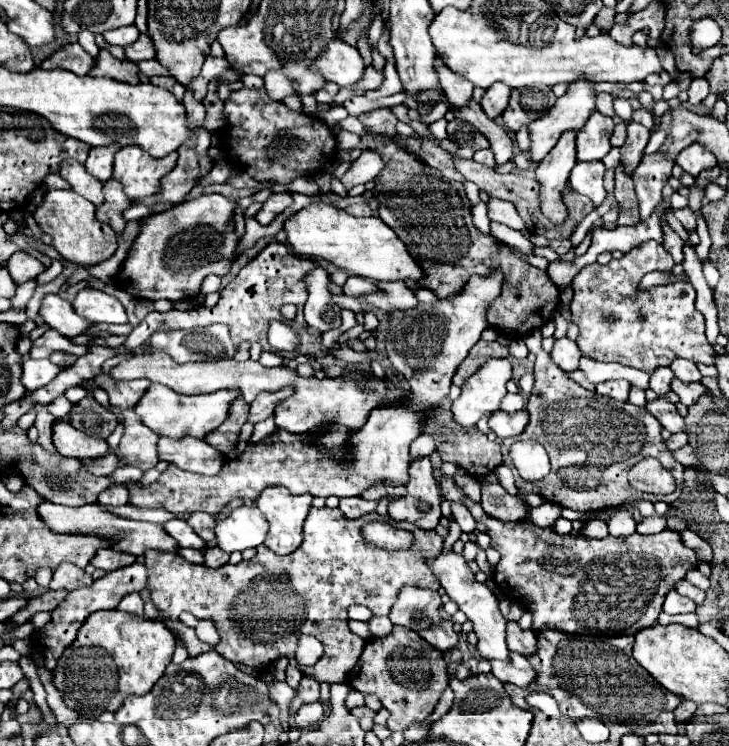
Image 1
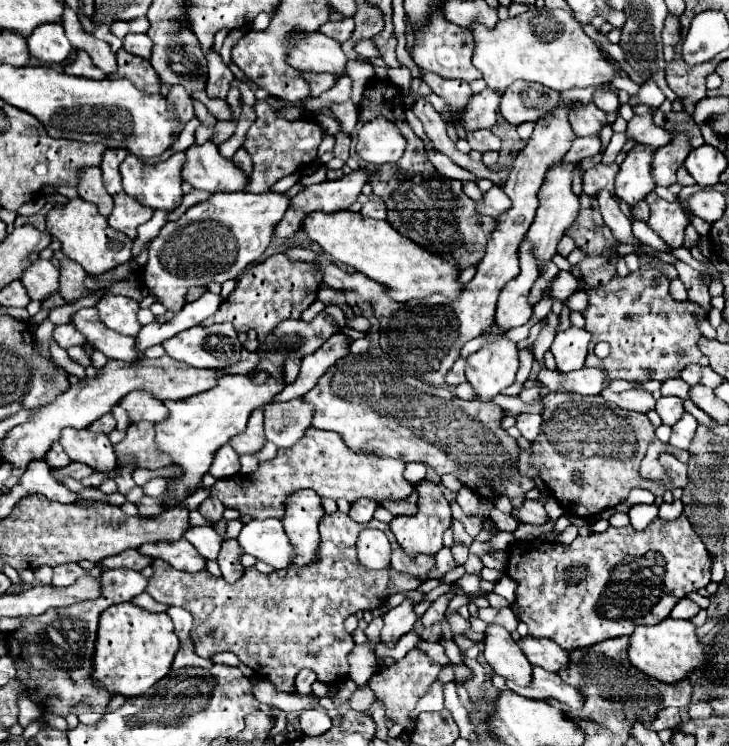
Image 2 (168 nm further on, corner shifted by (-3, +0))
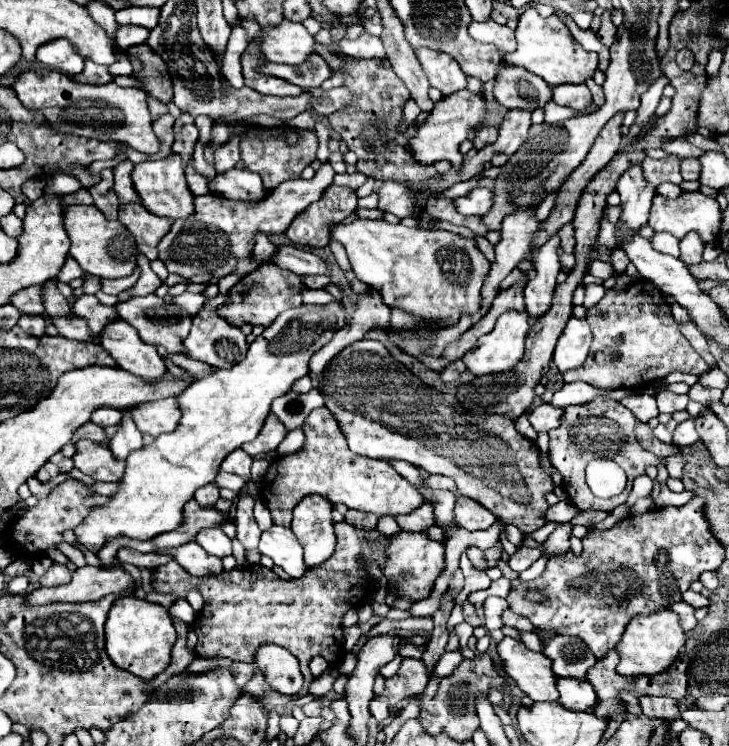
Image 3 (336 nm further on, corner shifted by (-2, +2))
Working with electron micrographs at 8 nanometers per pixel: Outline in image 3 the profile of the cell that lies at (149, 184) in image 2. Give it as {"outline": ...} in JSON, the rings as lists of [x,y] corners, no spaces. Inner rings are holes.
{"outline":[[[171,153],[169,157],[165,157],[161,161],[145,161],[145,163],[135,165],[131,179],[133,179],[133,187],[135,187],[141,203],[153,215],[171,217],[171,219],[185,219],[193,213],[193,195],[185,183],[183,161],[177,153]]]}

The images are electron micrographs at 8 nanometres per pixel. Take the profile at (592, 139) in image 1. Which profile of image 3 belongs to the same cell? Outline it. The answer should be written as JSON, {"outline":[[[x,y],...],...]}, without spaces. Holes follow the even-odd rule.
{"outline":[[[557,85],[553,87],[553,101],[577,111],[579,115],[587,115],[587,109],[591,107],[591,93],[587,85]]]}

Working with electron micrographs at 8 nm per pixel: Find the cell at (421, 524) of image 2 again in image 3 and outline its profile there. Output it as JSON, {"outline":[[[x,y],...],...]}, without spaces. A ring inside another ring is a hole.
{"outline":[[[399,531],[391,537],[391,543],[385,551],[385,555],[389,557],[389,561],[383,565],[383,575],[387,579],[395,579],[399,581],[399,591],[401,597],[411,599],[411,601],[419,601],[429,597],[435,579],[441,575],[445,563],[445,547],[439,541],[433,541],[431,537],[427,537],[427,531]]]}

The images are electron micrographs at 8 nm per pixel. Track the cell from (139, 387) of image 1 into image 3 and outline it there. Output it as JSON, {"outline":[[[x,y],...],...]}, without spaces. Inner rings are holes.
{"outline":[[[159,399],[151,403],[141,403],[129,409],[139,431],[149,433],[153,437],[161,433],[169,433],[177,427],[181,419],[181,411],[177,407],[177,399]]]}

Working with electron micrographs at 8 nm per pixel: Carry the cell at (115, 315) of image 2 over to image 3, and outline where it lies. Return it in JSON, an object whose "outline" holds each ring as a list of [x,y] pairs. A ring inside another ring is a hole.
{"outline":[[[143,295],[143,297],[131,297],[129,301],[121,301],[115,307],[117,307],[119,319],[127,321],[129,325],[133,325],[137,329],[139,337],[143,339],[143,343],[149,343],[153,347],[165,347],[169,353],[183,353],[181,341],[185,339],[185,335],[189,335],[191,317],[185,315],[185,313],[181,313],[175,305],[167,303],[165,299],[159,299],[157,295]],[[167,307],[175,309],[171,317],[163,315],[167,311]]]}

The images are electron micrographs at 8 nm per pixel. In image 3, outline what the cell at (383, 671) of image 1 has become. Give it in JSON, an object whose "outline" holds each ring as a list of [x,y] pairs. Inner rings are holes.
{"outline":[[[403,659],[401,669],[393,677],[385,679],[383,697],[387,701],[389,711],[393,713],[403,699],[423,693],[427,681],[429,681],[429,669],[421,659]]]}

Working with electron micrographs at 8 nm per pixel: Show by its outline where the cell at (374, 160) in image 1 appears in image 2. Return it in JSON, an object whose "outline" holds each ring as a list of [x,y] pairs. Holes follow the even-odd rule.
{"outline":[[[358,169],[344,175],[338,181],[324,181],[320,185],[306,187],[302,193],[292,197],[290,211],[286,211],[286,217],[278,223],[274,235],[282,239],[294,237],[302,229],[304,219],[314,211],[336,213],[348,209],[360,195],[366,181],[368,181],[366,171]]]}

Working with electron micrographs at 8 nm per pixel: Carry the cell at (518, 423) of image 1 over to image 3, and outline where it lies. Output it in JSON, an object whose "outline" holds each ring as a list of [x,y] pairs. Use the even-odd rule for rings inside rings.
{"outline":[[[539,405],[535,409],[531,409],[529,413],[529,423],[533,425],[533,429],[537,433],[541,431],[551,431],[555,427],[559,427],[559,417],[561,417],[563,409],[561,407],[551,407],[551,405]]]}

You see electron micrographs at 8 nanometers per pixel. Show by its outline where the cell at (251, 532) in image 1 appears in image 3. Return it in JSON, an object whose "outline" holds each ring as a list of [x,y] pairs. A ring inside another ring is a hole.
{"outline":[[[273,525],[271,529],[263,531],[259,541],[259,553],[271,557],[273,563],[291,577],[301,577],[307,571],[303,563],[301,543],[297,543],[297,537],[289,527]]]}

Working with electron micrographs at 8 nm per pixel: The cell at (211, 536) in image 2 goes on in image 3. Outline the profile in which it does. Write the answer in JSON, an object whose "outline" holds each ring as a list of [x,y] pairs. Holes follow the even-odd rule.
{"outline":[[[205,529],[201,533],[197,533],[195,541],[209,553],[215,557],[225,557],[231,555],[231,539],[221,531],[221,529]]]}

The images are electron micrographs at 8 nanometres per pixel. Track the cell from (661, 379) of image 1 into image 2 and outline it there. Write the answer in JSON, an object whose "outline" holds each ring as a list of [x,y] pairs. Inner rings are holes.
{"outline":[[[670,379],[662,383],[662,395],[678,395],[680,399],[690,399],[690,387],[682,379]]]}

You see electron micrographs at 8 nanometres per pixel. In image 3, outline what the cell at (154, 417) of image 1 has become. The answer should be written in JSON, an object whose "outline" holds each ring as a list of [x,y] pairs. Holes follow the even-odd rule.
{"outline":[[[289,309],[285,313],[281,313],[251,345],[247,351],[247,357],[233,365],[229,371],[227,369],[217,369],[211,377],[193,381],[191,387],[187,387],[179,397],[179,409],[183,413],[179,425],[175,431],[171,433],[163,433],[159,435],[149,447],[141,447],[139,451],[131,453],[127,457],[127,465],[125,465],[125,475],[121,479],[121,489],[119,493],[113,497],[111,503],[97,507],[77,529],[77,539],[79,543],[83,543],[85,547],[89,547],[93,553],[97,553],[105,541],[109,537],[133,537],[133,539],[151,539],[153,535],[165,533],[165,531],[173,531],[183,515],[183,505],[193,499],[193,493],[211,483],[219,471],[221,461],[237,447],[241,447],[247,441],[253,441],[257,437],[257,431],[263,427],[265,417],[269,415],[269,407],[271,401],[275,397],[285,395],[293,381],[299,377],[305,377],[309,371],[309,359],[315,351],[319,351],[325,343],[331,341],[331,337],[335,335],[335,331],[339,327],[345,325],[345,315],[339,309],[339,317],[329,321],[323,319],[319,315],[315,317],[307,317],[307,323],[303,323],[301,319],[301,311],[299,309]]]}

